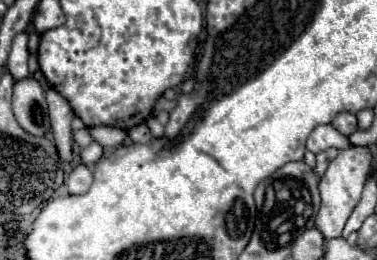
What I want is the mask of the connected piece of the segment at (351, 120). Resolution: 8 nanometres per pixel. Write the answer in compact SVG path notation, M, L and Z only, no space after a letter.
M340 112L340 114L332 120L332 126L334 126L338 132L342 132L344 136L350 136L352 132L358 130L358 120L356 120L356 116L354 116L352 112Z

